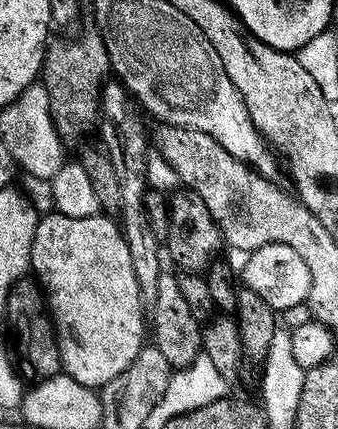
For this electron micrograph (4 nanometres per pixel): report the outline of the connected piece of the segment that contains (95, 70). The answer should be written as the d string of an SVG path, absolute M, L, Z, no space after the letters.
M91 29L88 35L75 39L50 40L44 48L41 82L50 98L51 119L64 144L71 145L94 128L101 110L102 85L109 72L108 53L98 30Z

